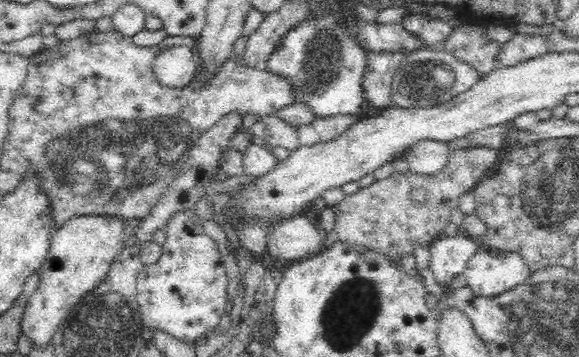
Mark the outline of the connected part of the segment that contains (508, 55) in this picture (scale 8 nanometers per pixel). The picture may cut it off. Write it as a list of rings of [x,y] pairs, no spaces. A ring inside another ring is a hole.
[[[517,33],[504,44],[495,59],[495,68],[509,67],[548,53],[546,36]]]

